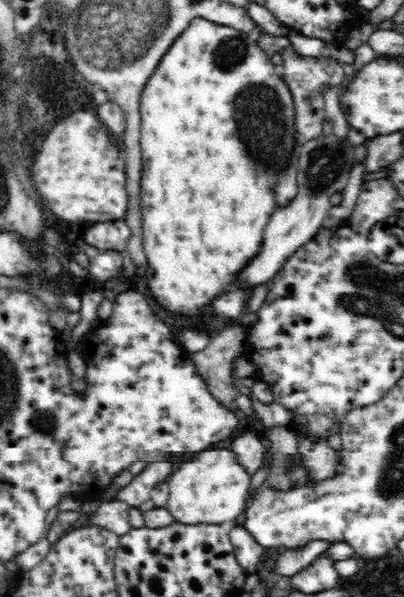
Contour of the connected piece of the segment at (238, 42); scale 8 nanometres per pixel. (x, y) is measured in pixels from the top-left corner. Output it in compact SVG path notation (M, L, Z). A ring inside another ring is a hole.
M196 17L196 18L194 18L194 20L192 20L192 22L191 22L191 24L190 24L190 25L188 25L188 26L187 26L187 28L186 28L186 29L184 29L184 30L183 30L183 33L182 33L182 34L180 34L180 36L179 36L179 37L178 37L178 38L176 38L176 40L175 40L175 41L174 41L174 42L173 42L173 43L172 43L172 44L171 44L171 48L170 48L170 50L168 50L168 54L164 54L164 58L162 58L162 60L161 60L161 61L160 61L160 62L159 62L159 65L158 65L158 66L156 66L156 70L155 70L155 72L154 72L154 74L152 74L152 78L150 78L150 80L148 80L148 86L144 86L144 98L140 98L140 116L142 116L142 128L140 128L140 134L142 134L142 136L140 136L140 144L142 144L142 154L144 154L144 170L142 170L142 214L144 214L144 222L142 222L142 230L144 230L144 252L146 252L146 256L148 256L148 266L150 266L150 270L148 270L148 284L150 284L150 290L152 290L152 294L154 294L154 296L156 296L156 298L158 298L158 300L160 300L160 302L162 302L162 304L164 304L164 306L166 306L166 308L170 308L170 310L174 310L174 312L184 312L184 314L190 314L190 316L200 316L200 314L202 314L202 310L204 310L204 306L206 306L206 304L208 304L208 302L210 302L210 300L214 300L214 298L216 298L216 296L218 296L218 294L220 294L220 290L222 290L222 288L224 288L224 286L228 286L228 284L230 284L230 280L232 280L232 278L234 278L234 276L236 276L236 274L238 274L238 272L240 272L240 270L242 270L242 268L244 268L244 266L246 266L246 264L248 264L248 260L250 260L250 258L254 258L254 256L256 256L256 254L258 254L258 250L260 250L260 244L262 244L262 232L264 232L264 226L266 226L266 224L268 224L268 222L269 222L269 221L270 221L270 218L271 218L271 216L272 216L272 214L270 214L270 210L272 210L272 213L274 213L274 212L275 212L275 210L276 210L276 208L277 208L277 207L278 207L278 205L277 205L277 203L276 203L276 202L275 202L275 196L274 196L274 193L275 193L275 186L276 186L276 181L278 181L278 180L279 180L279 178L280 178L280 174L282 174L282 172L283 172L283 170L284 170L284 168L286 168L286 164L288 164L288 160L290 160L290 156L292 156L292 155L293 155L293 154L294 154L294 150L295 150L295 147L296 147L296 134L297 134L297 127L296 127L296 126L295 126L295 104L294 104L294 101L293 101L293 96L292 96L292 93L291 93L291 92L290 92L290 89L289 89L289 88L288 88L288 85L287 85L287 84L286 84L286 83L285 83L285 82L284 82L284 81L283 81L283 79L281 79L281 78L280 78L280 77L278 77L278 76L277 76L277 75L276 75L276 73L274 73L274 67L275 67L275 66L274 66L274 65L272 65L272 61L271 61L271 55L270 55L270 54L269 54L269 53L268 53L268 52L266 52L266 51L264 51L264 49L262 49L262 47L260 47L260 45L258 45L258 42L257 42L257 40L256 40L256 39L255 39L255 37L254 37L254 34L250 34L250 33L245 33L245 32L242 32L242 31L240 31L240 30L238 30L238 29L233 29L233 28L232 28L232 27L229 27L229 26L226 26L226 25L217 25L217 24L216 24L216 23L213 23L213 22L210 22L210 21L206 21L206 20L204 20L204 18L202 18L202 17ZM234 102L238 102L238 128L236 128L236 126L234 126Z

